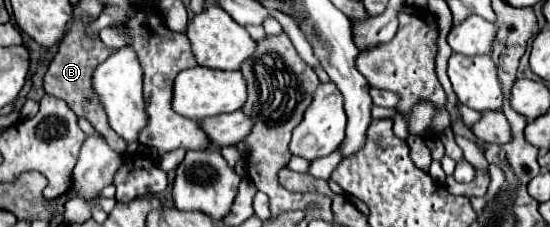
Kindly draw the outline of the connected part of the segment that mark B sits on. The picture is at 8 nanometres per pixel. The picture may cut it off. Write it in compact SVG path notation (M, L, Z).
M82 17L82 19L72 21L70 31L62 39L62 43L58 45L58 53L50 59L50 67L48 67L46 75L44 75L44 91L48 95L54 95L54 97L66 101L66 105L78 117L84 117L84 119L88 119L92 123L92 127L106 139L106 143L116 153L124 153L126 143L108 125L108 115L104 113L104 105L100 105L100 97L96 97L96 91L92 89L92 69L96 69L96 65L100 65L100 61L106 61L106 57L110 57L116 49L108 49L100 41L98 35L96 37L88 35L88 27L90 27L92 21L96 21L96 17Z

